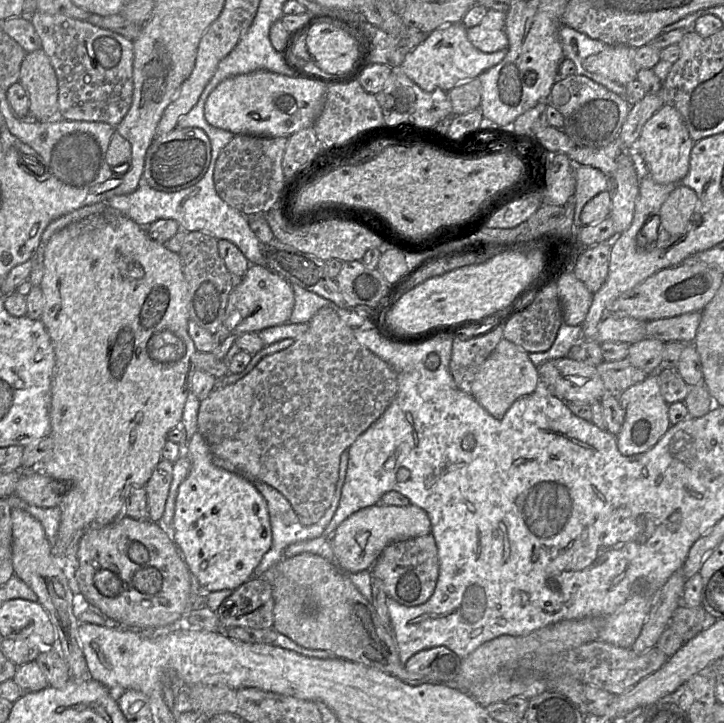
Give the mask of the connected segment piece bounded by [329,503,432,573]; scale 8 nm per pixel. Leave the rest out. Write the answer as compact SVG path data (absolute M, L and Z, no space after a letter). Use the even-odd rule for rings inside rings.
M378 503L353 513L329 537L338 567L345 573L372 569L382 551L392 542L430 534L431 521L427 512L410 503L407 506Z

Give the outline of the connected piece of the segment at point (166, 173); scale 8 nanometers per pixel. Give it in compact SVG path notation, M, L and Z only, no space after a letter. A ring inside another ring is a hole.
M196 127L177 128L155 135L147 149L142 184L153 189L176 192L196 184L204 176L211 160L211 145L205 132Z

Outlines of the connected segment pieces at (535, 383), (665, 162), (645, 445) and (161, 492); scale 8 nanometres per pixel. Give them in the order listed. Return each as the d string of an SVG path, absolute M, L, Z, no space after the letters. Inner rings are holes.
M503 338L478 370L470 394L492 416L502 419L516 400L537 389L542 389L539 372L529 353Z
M663 105L643 126L636 141L650 176L659 184L679 183L689 171L693 140L679 112L672 106Z
M652 373L618 396L625 411L625 419L620 432L616 435L617 446L623 455L636 455L651 449L670 428L669 404L661 393L657 373Z
M161 459L144 486L147 496L148 519L153 522L157 522L164 513L172 481L172 469L173 463Z

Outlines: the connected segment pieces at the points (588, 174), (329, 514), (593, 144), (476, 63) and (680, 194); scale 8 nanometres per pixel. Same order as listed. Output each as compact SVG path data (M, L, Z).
M575 166L575 234L580 225L580 215L585 204L601 192L609 189L610 179L599 169L591 166Z
M349 449L345 450L345 451L342 453L341 457L340 457L340 469L339 469L338 482L337 482L337 485L336 485L336 491L335 491L335 494L334 494L334 497L333 497L333 500L332 500L332 503L331 503L330 507L326 510L325 514L321 517L321 519L320 519L318 522L316 522L316 523L313 524L313 525L304 526L304 525L302 525L302 524L300 523L300 521L299 521L299 519L298 519L298 516L297 516L297 514L295 513L295 511L293 510L293 508L292 508L290 502L289 502L289 501L288 501L288 500L287 500L278 490L276 490L276 489L273 488L272 486L270 486L270 485L268 485L268 484L266 484L266 483L264 483L264 482L262 482L262 481L247 478L247 477L246 477L237 467L235 467L235 466L234 466L232 463L230 463L229 461L224 460L224 459L222 459L222 458L219 458L219 457L217 457L217 456L213 456L213 457L212 457L212 462L213 462L213 464L216 465L217 467L220 467L220 468L222 468L222 469L225 469L226 471L229 471L229 472L232 472L232 473L235 473L235 474L240 474L240 475L244 476L246 479L248 479L248 480L255 486L255 488L259 491L259 493L263 496L263 498L265 499L266 504L267 504L267 509L268 509L268 514L269 514L269 519L270 519L270 525L271 525L271 531L272 531L271 546L270 546L269 550L263 555L263 557L262 557L260 563L258 564L258 566L254 569L254 571L253 571L253 573L252 573L252 578L259 578L259 577L263 576L263 574L264 574L270 567L276 565L276 564L283 558L283 551L284 551L284 549L285 549L287 546L289 546L290 544L293 544L293 543L296 543L296 542L299 542L299 541L304 541L304 540L311 540L311 539L320 537L320 536L323 534L324 530L326 529L326 527L327 527L328 524L330 523L332 517L334 516L335 511L336 511L337 508L338 508L338 505L339 505L339 502L340 502L340 498L341 498L341 495L342 495L343 485L344 485L344 482L345 482L345 479L346 479L346 473L347 473L347 468L348 468L348 461L349 461Z
M582 75L559 77L551 88L547 104L552 104L563 116L562 130L583 149L600 149L618 138L620 129L631 110L623 96Z
M458 22L440 26L428 33L427 38L405 56L401 70L426 92L436 89L449 91L465 81L477 78L484 71L500 63L507 52L507 48L493 53L478 50L469 41L465 26Z
M678 186L662 204L659 226L666 233L665 251L692 227L697 200L698 197L691 188Z

